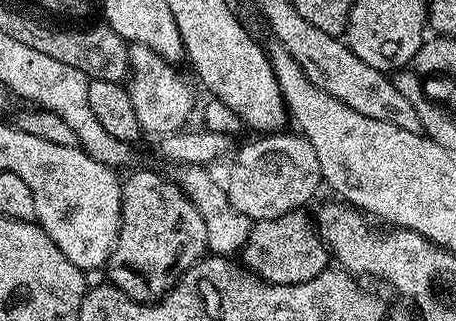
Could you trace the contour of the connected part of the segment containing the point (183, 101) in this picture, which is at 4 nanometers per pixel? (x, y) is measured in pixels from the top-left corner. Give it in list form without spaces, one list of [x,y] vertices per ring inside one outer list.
[[[129,43],[128,50],[130,79],[126,87],[130,102],[134,102],[134,114],[141,133],[148,135],[149,132],[156,138],[163,138],[181,131],[187,125],[184,123],[191,118],[192,107],[196,104],[196,96],[179,72],[181,69],[154,54],[154,50],[144,44]]]

